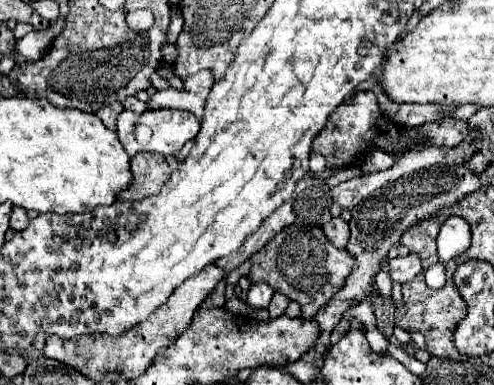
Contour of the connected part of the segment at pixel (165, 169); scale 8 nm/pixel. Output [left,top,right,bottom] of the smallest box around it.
[119,152,181,200]

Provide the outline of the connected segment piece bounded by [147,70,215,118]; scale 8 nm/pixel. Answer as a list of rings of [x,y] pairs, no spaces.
[[[201,70],[199,74],[189,76],[183,82],[183,90],[175,90],[175,88],[157,90],[149,98],[147,104],[149,104],[151,110],[157,110],[157,108],[181,108],[181,110],[189,110],[197,118],[201,118],[203,110],[205,110],[207,94],[211,92],[213,84],[215,84],[213,74],[209,70]]]

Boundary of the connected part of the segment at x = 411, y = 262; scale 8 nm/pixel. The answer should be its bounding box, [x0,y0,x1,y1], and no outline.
[389,254,423,284]

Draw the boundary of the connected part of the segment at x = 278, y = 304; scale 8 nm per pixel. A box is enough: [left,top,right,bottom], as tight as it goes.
[269,292,289,318]

